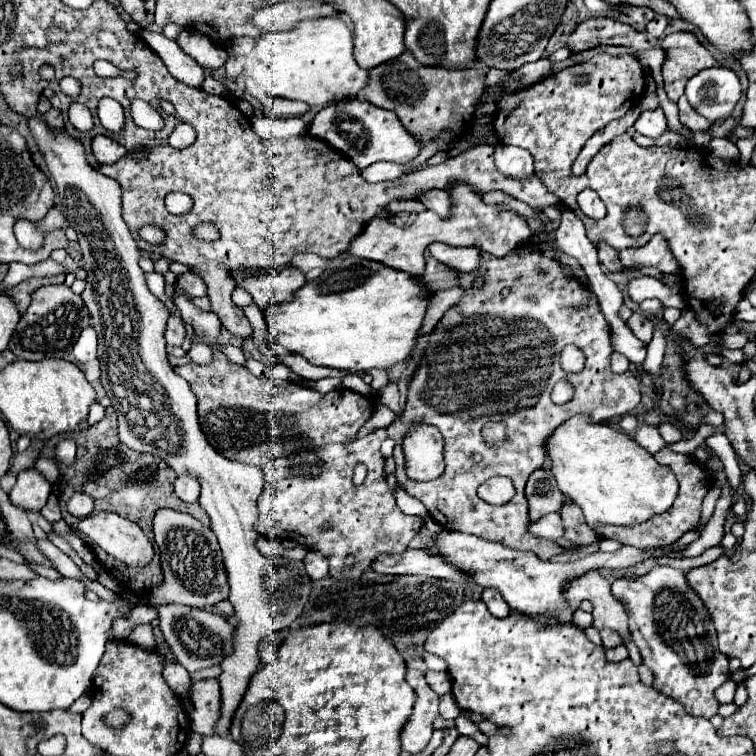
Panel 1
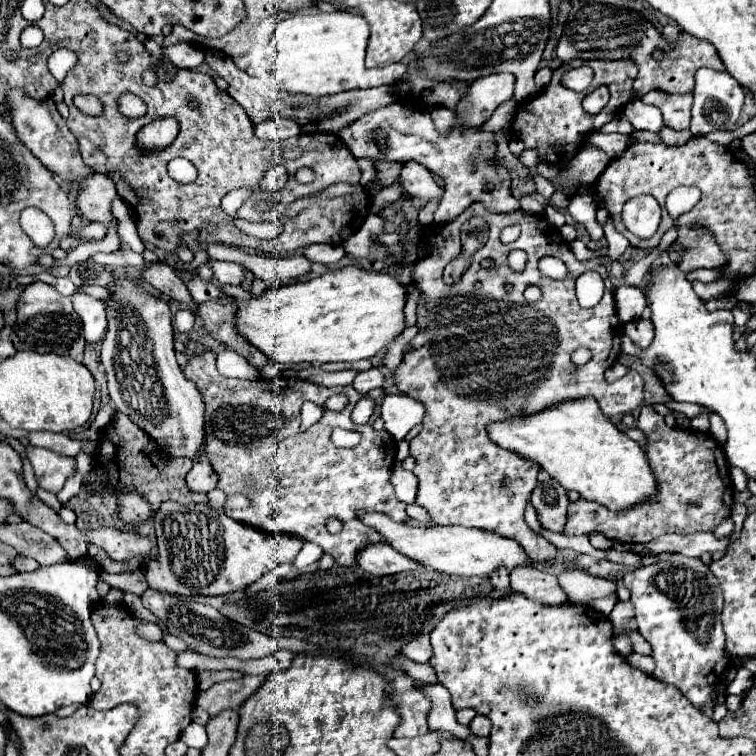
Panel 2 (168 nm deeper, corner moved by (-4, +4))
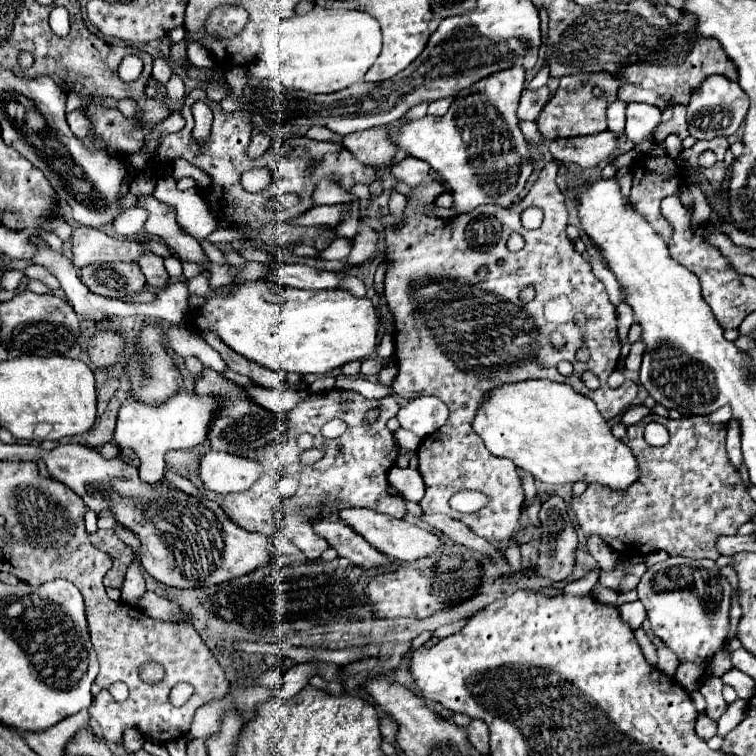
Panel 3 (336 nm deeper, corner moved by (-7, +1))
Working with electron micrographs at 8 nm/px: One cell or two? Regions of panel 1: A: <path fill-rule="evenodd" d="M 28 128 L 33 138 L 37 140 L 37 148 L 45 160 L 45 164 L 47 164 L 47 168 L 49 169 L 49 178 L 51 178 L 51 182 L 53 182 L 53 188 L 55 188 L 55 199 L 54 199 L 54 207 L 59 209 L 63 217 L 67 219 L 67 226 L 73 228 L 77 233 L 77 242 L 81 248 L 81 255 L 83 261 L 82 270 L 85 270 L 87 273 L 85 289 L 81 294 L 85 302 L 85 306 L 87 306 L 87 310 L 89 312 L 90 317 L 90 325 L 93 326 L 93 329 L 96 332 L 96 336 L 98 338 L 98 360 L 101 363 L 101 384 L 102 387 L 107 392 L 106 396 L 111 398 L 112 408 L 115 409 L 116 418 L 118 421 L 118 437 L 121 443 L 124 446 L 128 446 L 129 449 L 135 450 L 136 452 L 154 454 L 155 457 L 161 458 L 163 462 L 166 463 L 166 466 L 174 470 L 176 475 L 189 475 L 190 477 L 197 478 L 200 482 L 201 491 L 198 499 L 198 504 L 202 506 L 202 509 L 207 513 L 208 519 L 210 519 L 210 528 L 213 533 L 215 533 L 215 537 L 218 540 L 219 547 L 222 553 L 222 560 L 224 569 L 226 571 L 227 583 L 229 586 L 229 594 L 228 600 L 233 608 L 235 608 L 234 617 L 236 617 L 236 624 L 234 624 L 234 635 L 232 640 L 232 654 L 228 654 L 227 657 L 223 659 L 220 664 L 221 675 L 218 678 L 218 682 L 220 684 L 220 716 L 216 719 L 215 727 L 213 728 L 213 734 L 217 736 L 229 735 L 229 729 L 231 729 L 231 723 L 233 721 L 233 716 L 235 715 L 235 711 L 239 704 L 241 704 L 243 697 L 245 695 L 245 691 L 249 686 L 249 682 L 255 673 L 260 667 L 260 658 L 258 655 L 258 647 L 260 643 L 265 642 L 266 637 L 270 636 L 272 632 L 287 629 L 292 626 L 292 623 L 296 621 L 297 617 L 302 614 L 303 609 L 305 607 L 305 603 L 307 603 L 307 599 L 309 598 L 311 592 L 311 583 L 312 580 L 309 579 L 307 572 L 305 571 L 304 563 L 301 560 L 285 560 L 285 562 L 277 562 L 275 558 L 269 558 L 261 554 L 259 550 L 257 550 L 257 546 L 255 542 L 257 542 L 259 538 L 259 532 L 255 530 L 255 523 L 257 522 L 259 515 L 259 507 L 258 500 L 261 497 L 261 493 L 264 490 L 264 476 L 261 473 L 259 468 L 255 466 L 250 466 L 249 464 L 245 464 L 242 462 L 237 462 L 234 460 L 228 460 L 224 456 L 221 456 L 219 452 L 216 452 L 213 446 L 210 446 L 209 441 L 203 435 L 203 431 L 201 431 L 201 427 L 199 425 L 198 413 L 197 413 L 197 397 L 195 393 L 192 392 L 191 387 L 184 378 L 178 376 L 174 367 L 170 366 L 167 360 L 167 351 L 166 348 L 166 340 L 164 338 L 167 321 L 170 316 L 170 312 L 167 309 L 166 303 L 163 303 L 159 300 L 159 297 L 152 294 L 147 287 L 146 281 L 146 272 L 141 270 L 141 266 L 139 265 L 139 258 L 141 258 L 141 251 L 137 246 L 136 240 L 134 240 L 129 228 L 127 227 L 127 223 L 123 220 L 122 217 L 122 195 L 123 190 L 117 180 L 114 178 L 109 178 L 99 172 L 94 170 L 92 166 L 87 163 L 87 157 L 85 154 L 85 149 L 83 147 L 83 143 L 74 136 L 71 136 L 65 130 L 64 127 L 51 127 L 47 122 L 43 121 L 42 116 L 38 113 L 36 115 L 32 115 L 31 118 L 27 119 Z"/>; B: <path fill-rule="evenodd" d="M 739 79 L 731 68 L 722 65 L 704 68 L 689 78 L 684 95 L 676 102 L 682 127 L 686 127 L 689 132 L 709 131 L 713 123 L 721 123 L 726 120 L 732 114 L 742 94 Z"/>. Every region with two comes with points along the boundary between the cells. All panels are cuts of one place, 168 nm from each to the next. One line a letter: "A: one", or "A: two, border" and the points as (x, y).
A: one
B: two, border (684, 95), (688, 103), (712, 123)

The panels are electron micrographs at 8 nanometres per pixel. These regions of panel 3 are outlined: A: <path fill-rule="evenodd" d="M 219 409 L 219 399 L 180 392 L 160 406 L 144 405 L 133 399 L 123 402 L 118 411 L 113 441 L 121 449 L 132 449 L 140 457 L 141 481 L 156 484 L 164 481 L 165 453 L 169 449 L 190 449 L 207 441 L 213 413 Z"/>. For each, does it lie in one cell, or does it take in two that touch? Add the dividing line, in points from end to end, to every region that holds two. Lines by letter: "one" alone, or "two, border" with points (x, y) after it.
A: one

